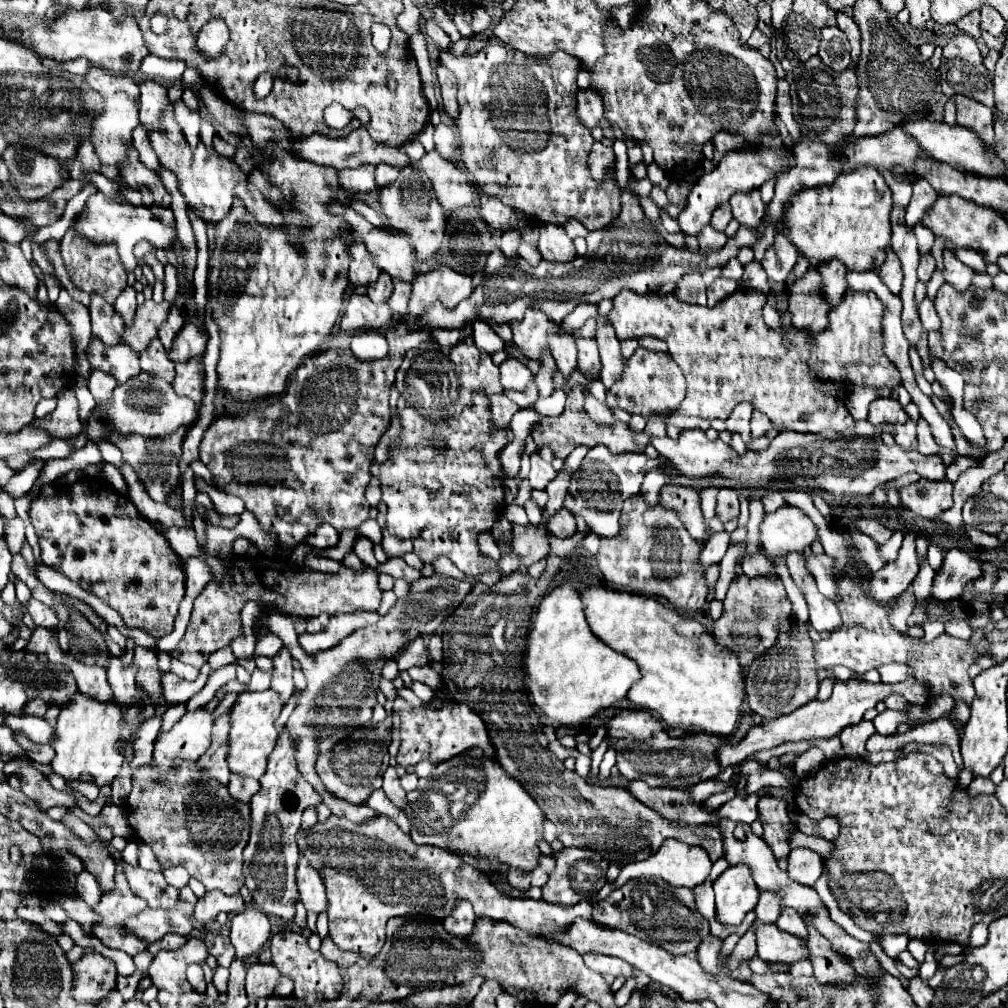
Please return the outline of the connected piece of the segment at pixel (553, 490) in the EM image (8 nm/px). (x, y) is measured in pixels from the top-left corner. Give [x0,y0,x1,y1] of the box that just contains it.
[544,467,574,517]

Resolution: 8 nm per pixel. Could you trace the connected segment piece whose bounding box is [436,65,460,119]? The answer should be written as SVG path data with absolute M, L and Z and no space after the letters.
M438 67L436 69L438 73L438 81L440 81L440 89L442 89L442 105L444 105L444 111L456 119L458 117L458 103L456 103L456 77L446 69L446 67Z

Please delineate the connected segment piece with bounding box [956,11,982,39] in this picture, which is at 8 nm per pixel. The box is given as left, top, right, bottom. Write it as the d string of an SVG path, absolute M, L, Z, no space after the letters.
M978 11L968 13L968 15L966 15L964 19L960 19L956 25L958 25L964 33L972 35L974 39L978 39L980 33L982 33L982 29L980 29L980 13L978 13Z

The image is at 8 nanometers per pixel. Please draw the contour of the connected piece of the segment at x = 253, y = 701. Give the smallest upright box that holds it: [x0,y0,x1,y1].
[228,689,282,779]

